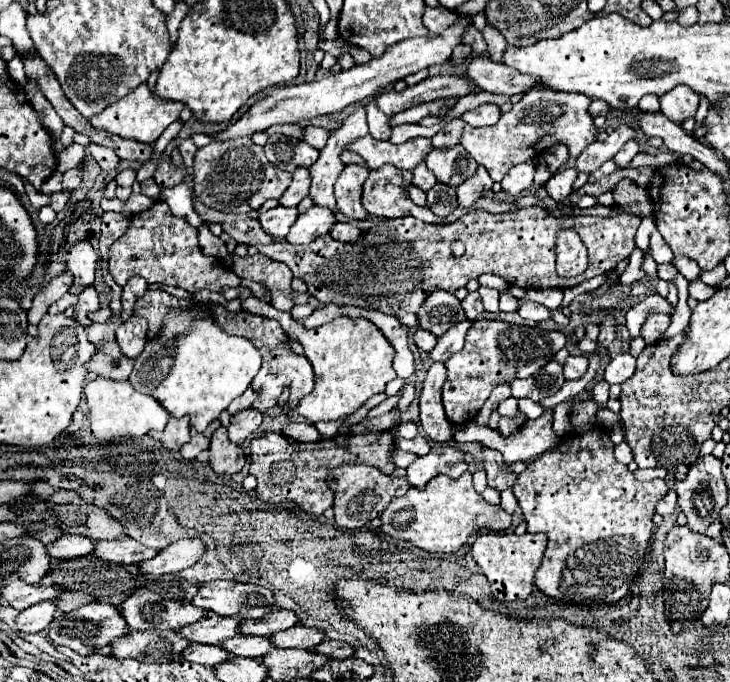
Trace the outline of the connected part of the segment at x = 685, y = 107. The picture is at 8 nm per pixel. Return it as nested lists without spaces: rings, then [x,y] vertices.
[[[677,86],[665,96],[659,98],[661,102],[661,112],[673,120],[675,124],[683,124],[687,118],[693,118],[699,106],[699,96],[687,88],[687,86]]]

